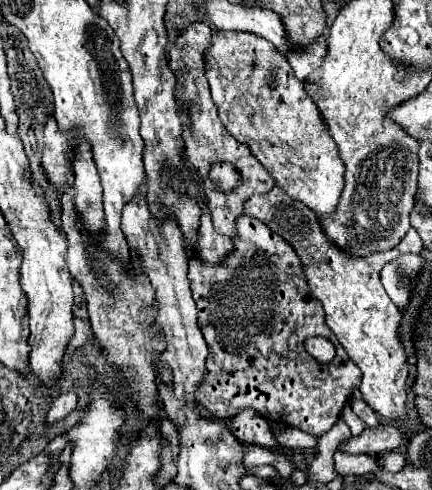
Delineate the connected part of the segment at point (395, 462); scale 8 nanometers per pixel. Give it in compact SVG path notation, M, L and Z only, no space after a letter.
M389 452L383 458L383 468L385 470L401 470L403 464L405 464L405 454L399 454L399 452Z

